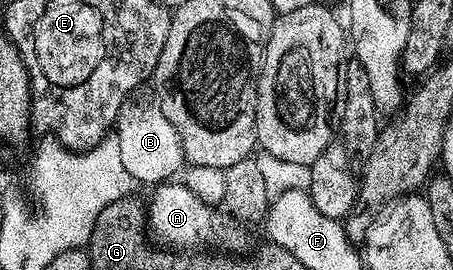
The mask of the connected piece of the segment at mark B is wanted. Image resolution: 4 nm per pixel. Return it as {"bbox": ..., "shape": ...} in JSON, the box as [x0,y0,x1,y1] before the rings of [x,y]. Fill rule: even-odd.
{"bbox":[114,96,186,184],"shape":[[[140,96],[129,97],[127,102],[122,104],[120,115],[116,118],[114,127],[114,136],[118,140],[118,149],[122,152],[122,165],[126,167],[126,172],[130,172],[133,183],[152,182],[151,184],[164,184],[181,173],[185,169],[186,159],[184,149],[180,143],[178,132],[170,120],[162,112],[159,101],[148,98],[136,98]]]}

